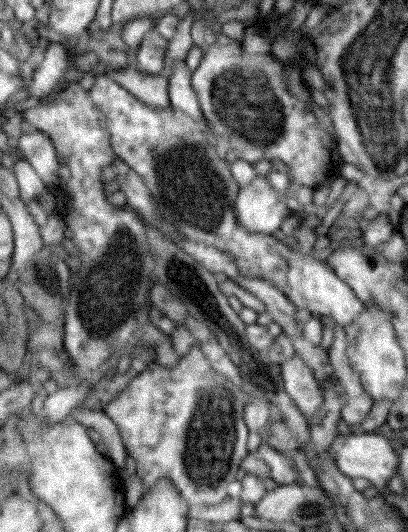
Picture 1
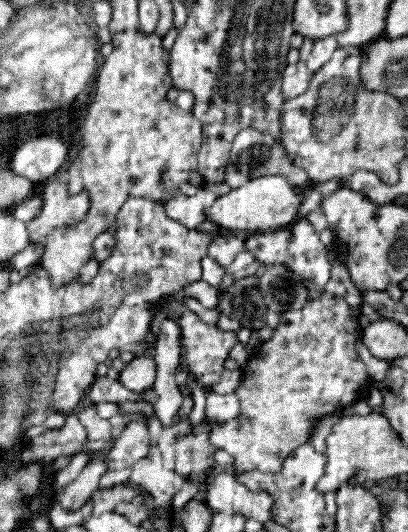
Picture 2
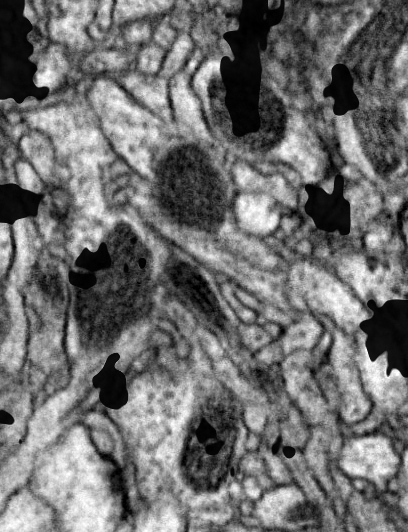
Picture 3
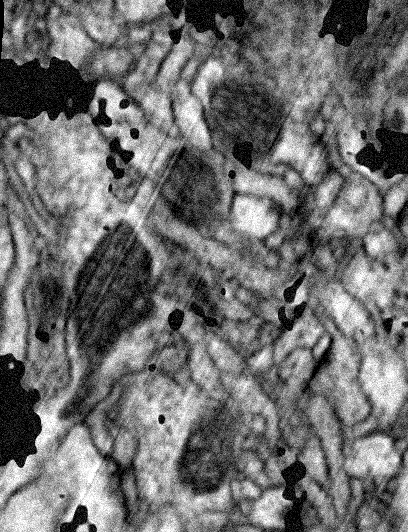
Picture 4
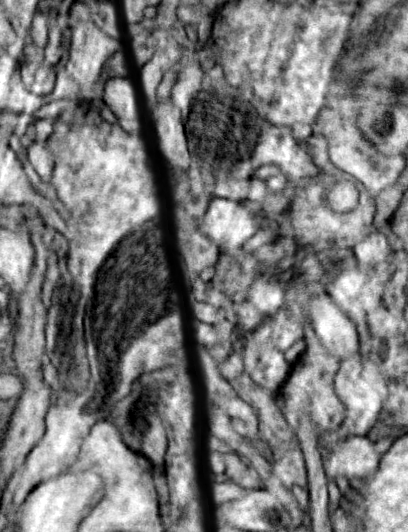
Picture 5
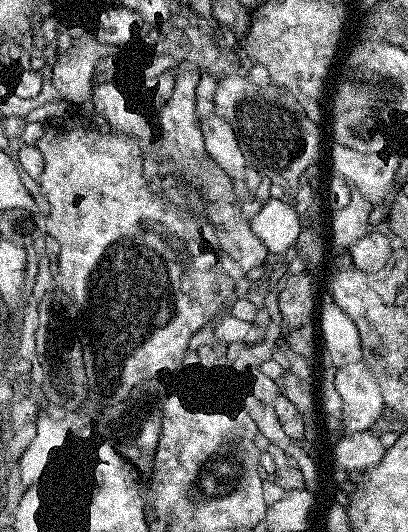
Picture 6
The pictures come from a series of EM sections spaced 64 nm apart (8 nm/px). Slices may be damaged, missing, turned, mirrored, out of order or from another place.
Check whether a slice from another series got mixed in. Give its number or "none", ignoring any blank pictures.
2

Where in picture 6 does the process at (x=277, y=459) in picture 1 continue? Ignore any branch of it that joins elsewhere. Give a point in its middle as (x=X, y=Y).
(x=288, y=479)

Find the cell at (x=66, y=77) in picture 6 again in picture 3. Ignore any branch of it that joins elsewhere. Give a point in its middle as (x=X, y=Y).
(x=69, y=29)

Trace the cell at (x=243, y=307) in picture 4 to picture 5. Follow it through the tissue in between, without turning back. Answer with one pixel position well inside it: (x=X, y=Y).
(x=204, y=312)

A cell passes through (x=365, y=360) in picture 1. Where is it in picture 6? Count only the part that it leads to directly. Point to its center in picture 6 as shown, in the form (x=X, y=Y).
(x=363, y=404)

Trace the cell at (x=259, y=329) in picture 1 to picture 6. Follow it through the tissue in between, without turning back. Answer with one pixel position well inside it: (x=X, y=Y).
(x=228, y=330)

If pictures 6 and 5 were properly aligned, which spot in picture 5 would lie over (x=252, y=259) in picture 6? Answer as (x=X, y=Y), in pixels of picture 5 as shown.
(x=204, y=260)

